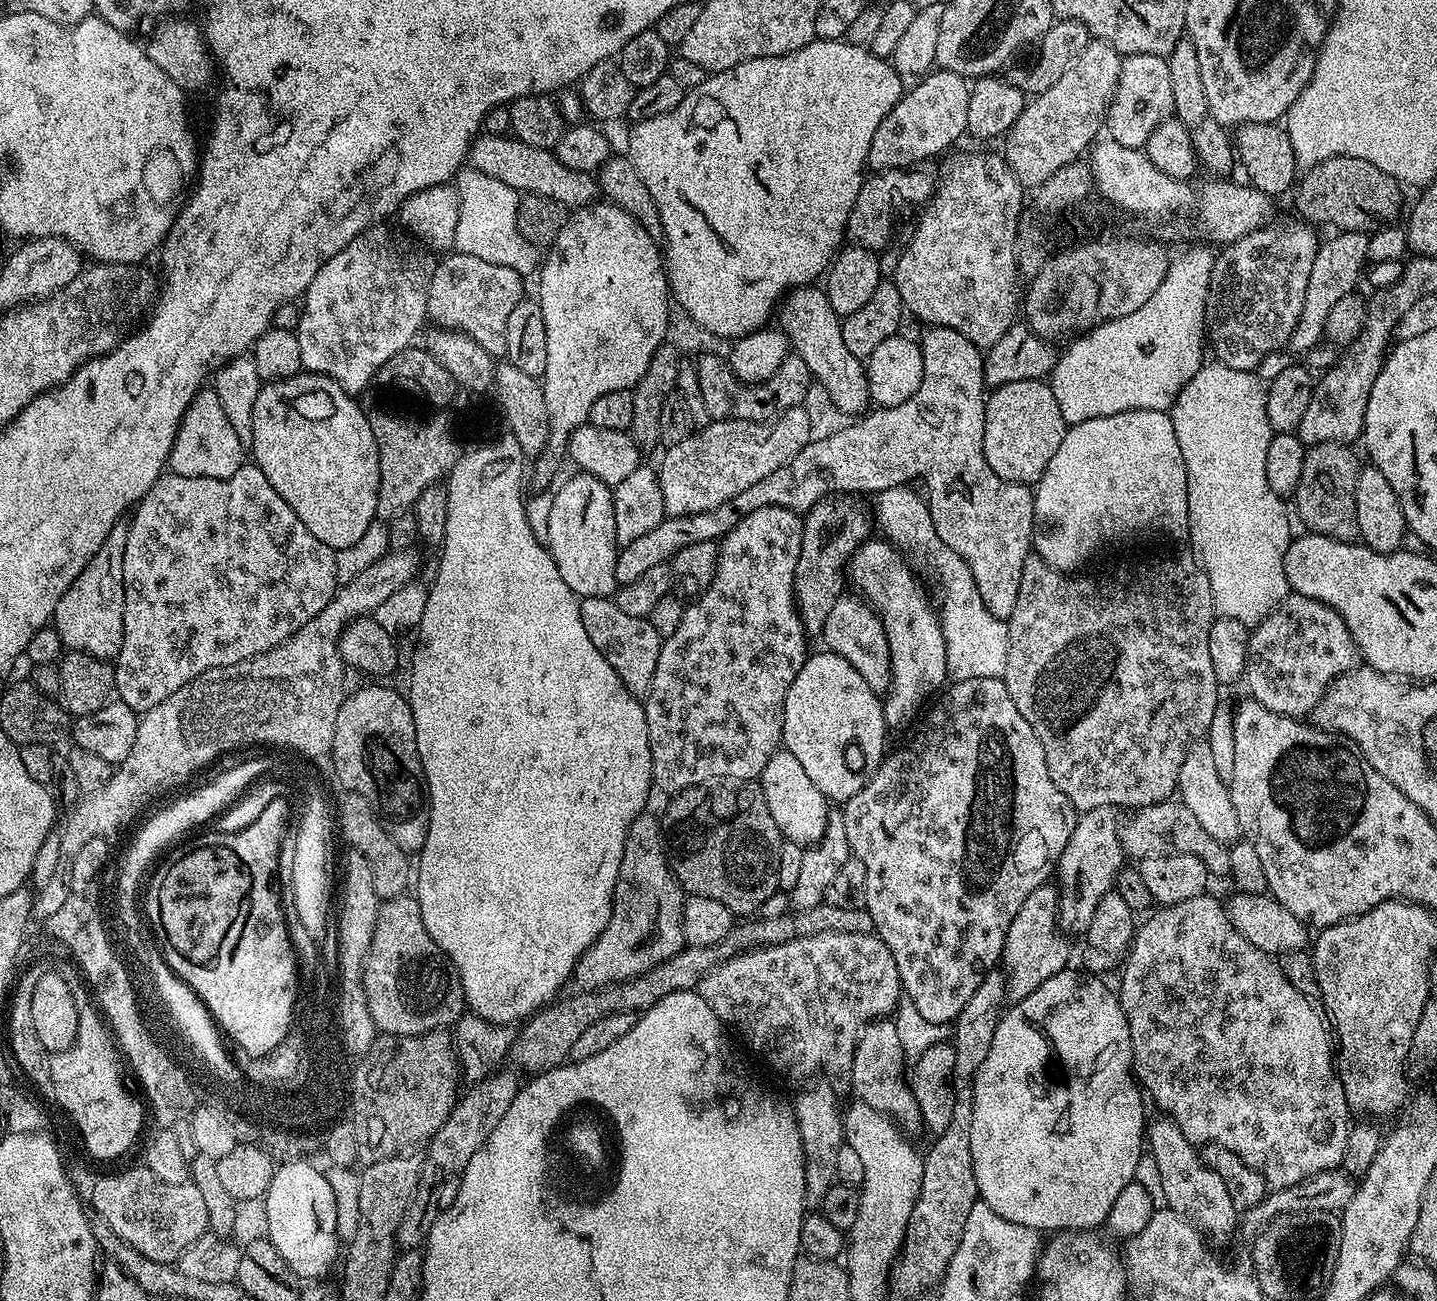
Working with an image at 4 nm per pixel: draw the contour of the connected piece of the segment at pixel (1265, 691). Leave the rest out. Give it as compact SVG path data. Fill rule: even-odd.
M1292 592L1261 624L1251 629L1248 637L1248 670L1246 685L1251 699L1257 700L1266 710L1283 716L1307 717L1318 706L1326 690L1342 674L1357 667L1358 649L1346 622L1330 606L1314 598Z

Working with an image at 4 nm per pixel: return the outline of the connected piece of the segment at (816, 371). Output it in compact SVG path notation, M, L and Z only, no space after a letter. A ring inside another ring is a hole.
M820 286L794 288L783 297L778 308L778 328L787 336L791 351L806 362L813 381L820 383L829 402L848 418L856 418L870 404L866 364L861 357L850 354L842 338L842 318L830 306L827 291L816 287Z

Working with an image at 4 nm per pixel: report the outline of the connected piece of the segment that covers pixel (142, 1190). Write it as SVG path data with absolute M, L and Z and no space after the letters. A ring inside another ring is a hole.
M137 1166L128 1168L125 1172L112 1172L109 1176L100 1176L92 1184L92 1208L95 1215L100 1216L138 1254L146 1254L146 1258L154 1258L154 1262L175 1265L180 1256L198 1238L202 1238L208 1232L208 1219L206 1218L206 1202L198 1191L198 1186L191 1182L179 1184L178 1182L162 1182L158 1174L154 1174L148 1168Z

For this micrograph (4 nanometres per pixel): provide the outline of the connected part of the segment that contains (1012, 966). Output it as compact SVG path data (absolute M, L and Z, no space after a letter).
M1051 883L1038 886L1038 890L1027 896L1026 902L1022 902L1018 914L1014 914L1014 922L1010 922L1010 930L1006 930L1002 968L1009 1001L1015 1002L1034 994L1034 990L1038 990L1046 978L1054 978L1054 974L1069 967L1072 948L1068 945L1069 937L1058 923L1059 901L1057 889Z

